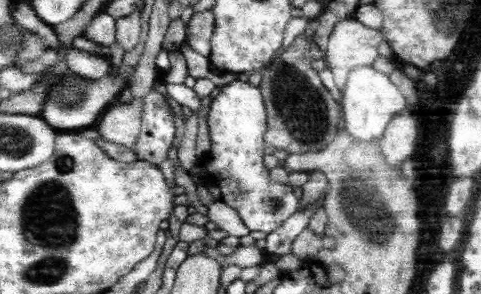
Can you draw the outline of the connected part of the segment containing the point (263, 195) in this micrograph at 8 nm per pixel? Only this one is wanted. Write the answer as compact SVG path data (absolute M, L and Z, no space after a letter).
M229 80L212 99L207 120L211 150L205 164L208 164L211 181L220 187L221 200L237 210L250 231L271 234L299 210L300 200L289 183L281 185L273 181L263 165L267 122L259 87L245 80Z

